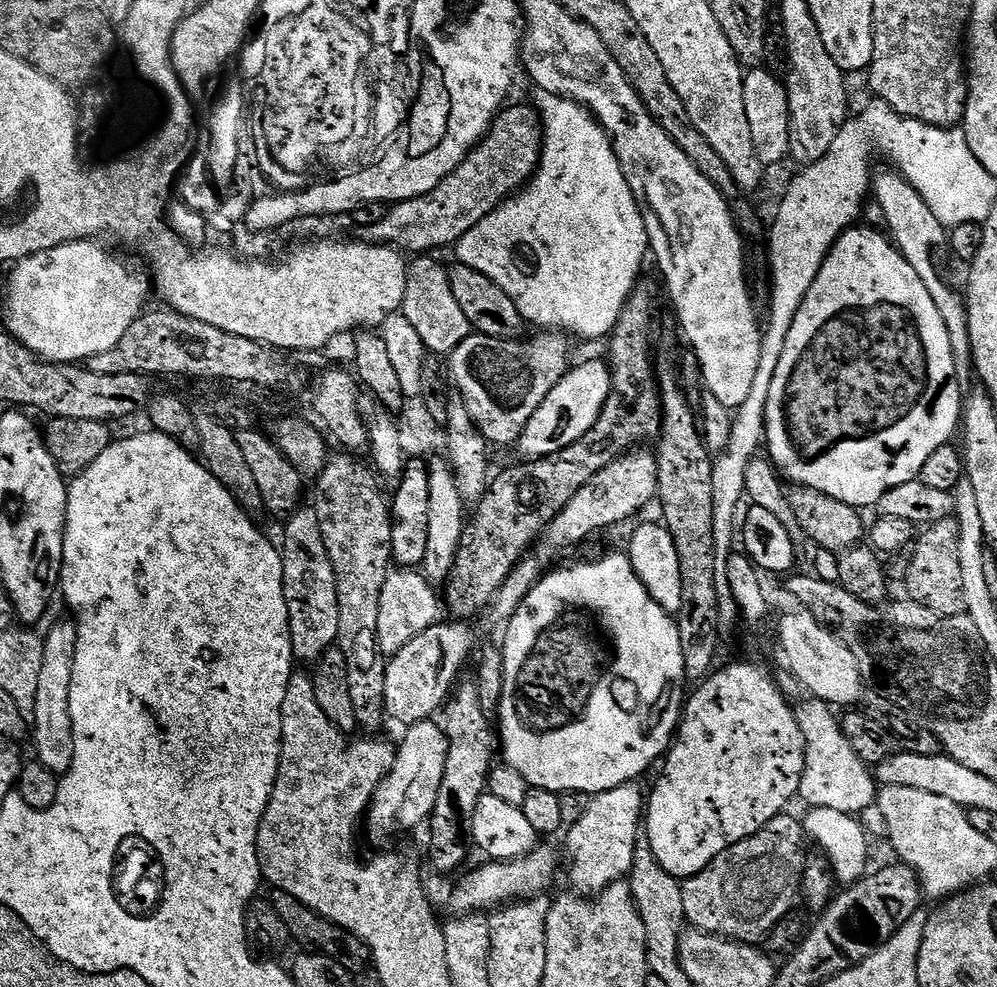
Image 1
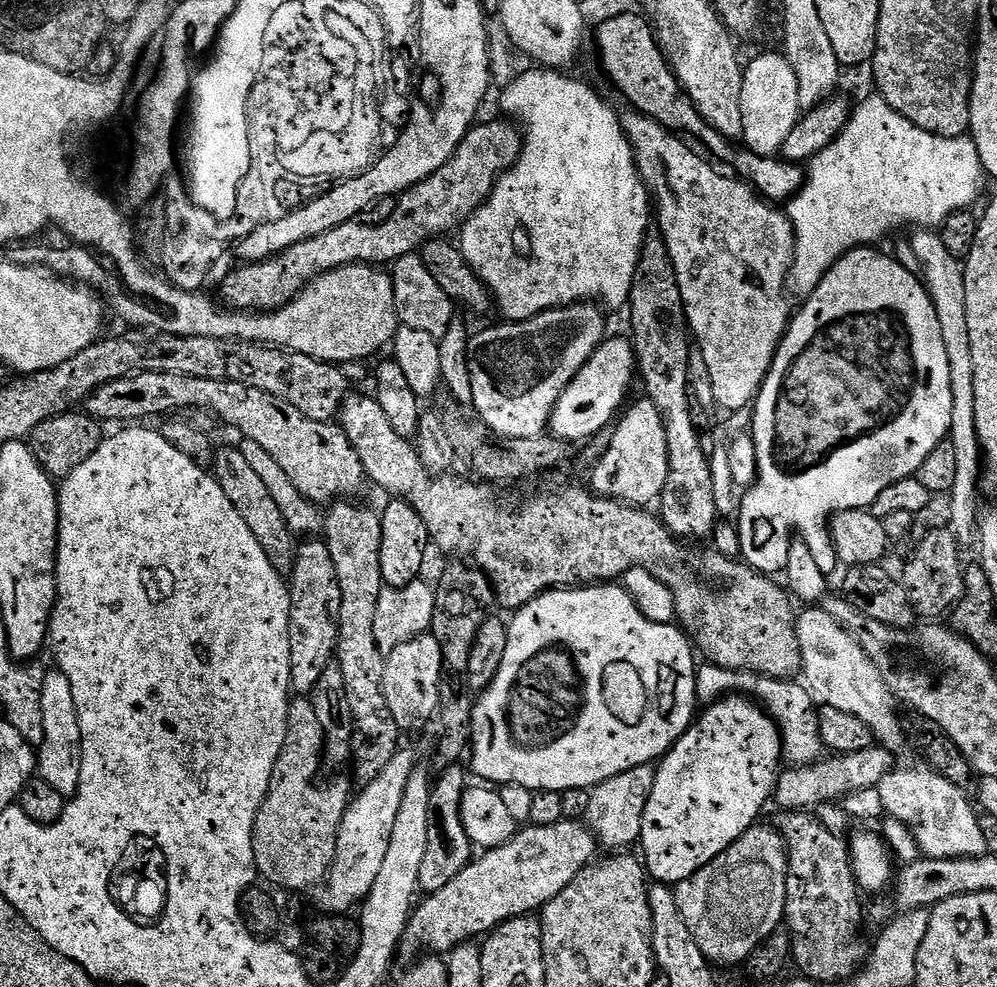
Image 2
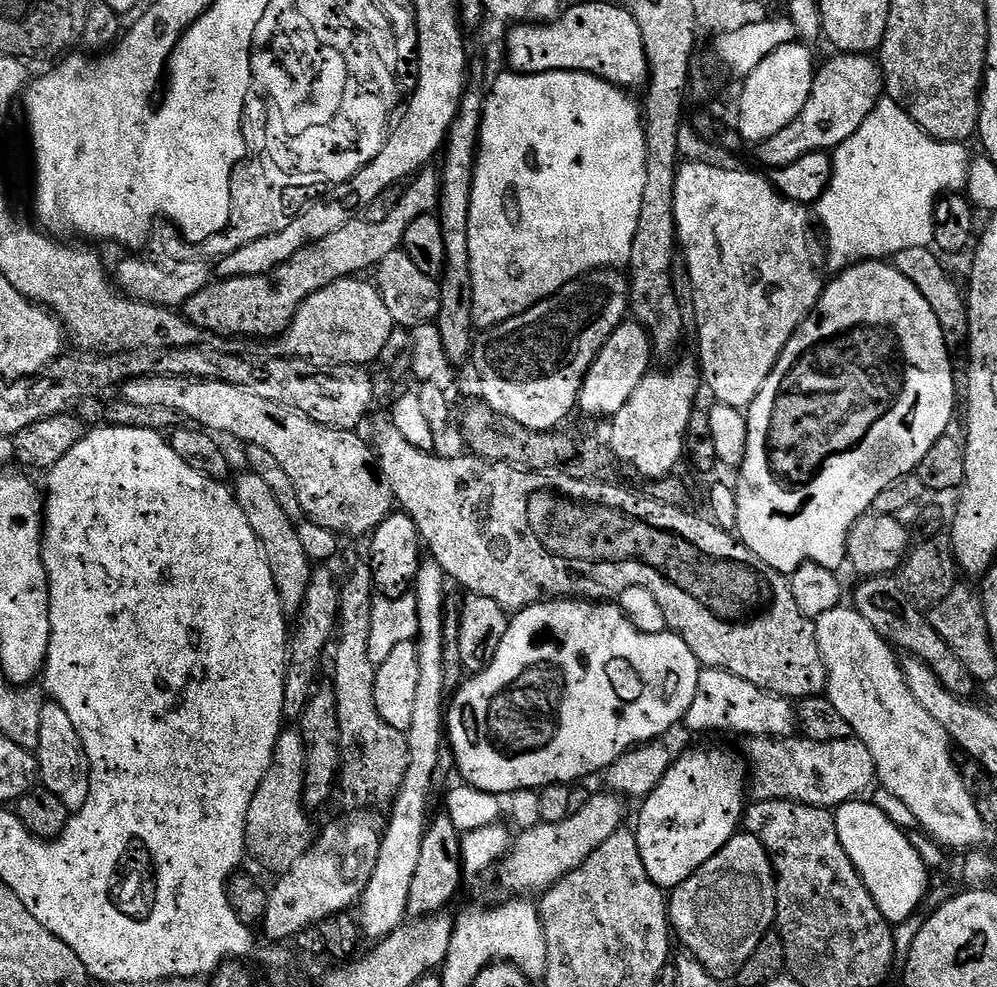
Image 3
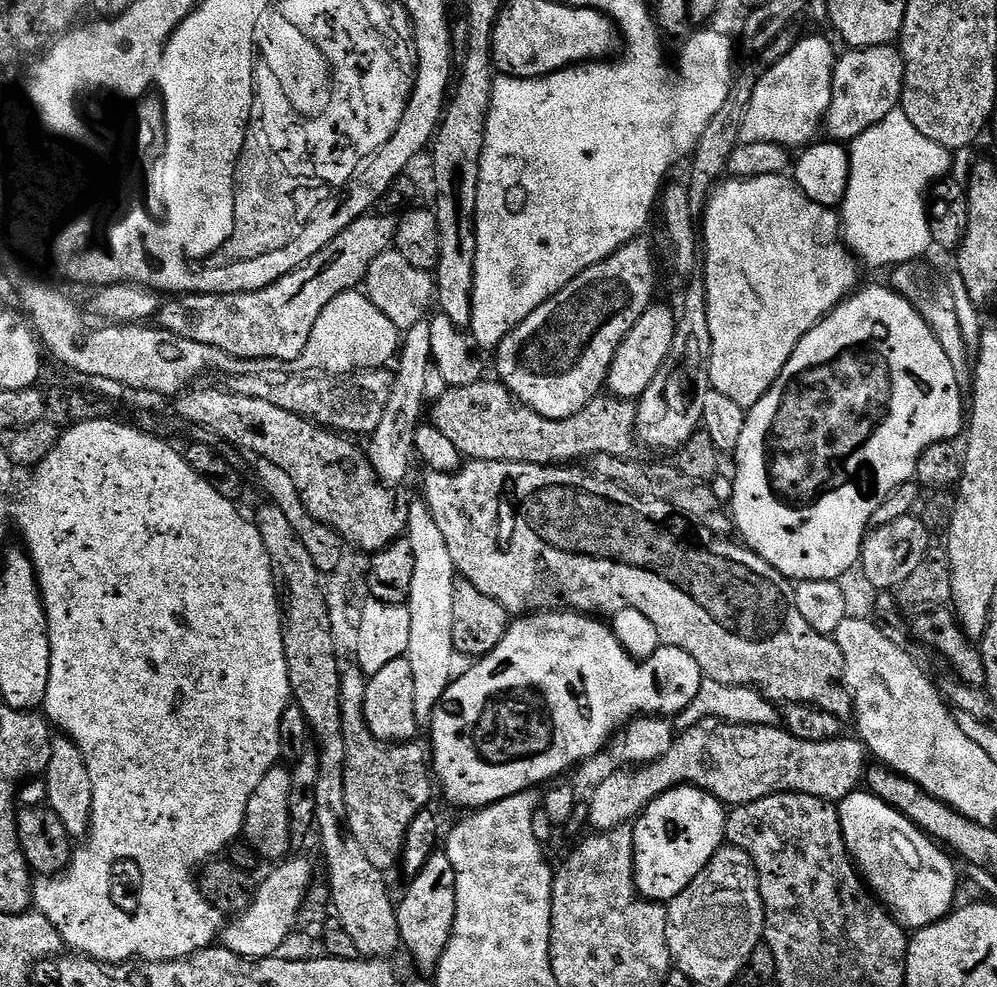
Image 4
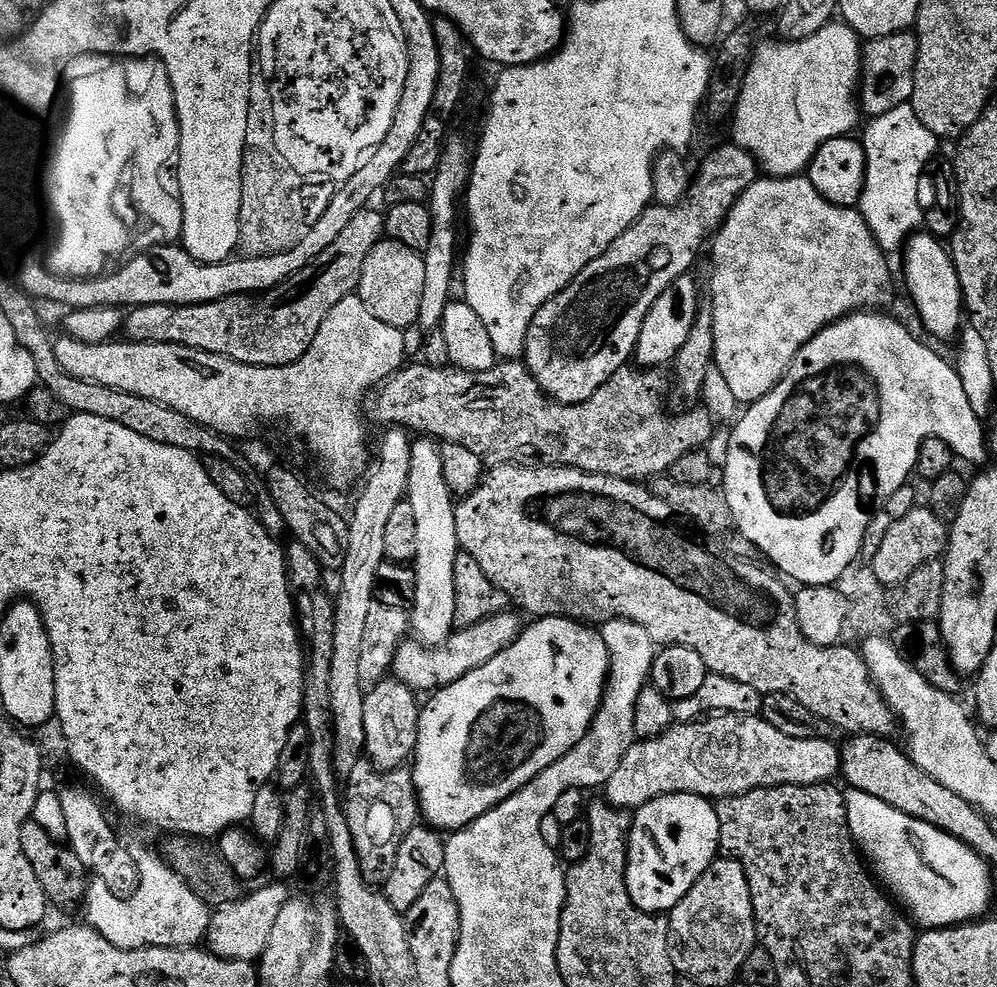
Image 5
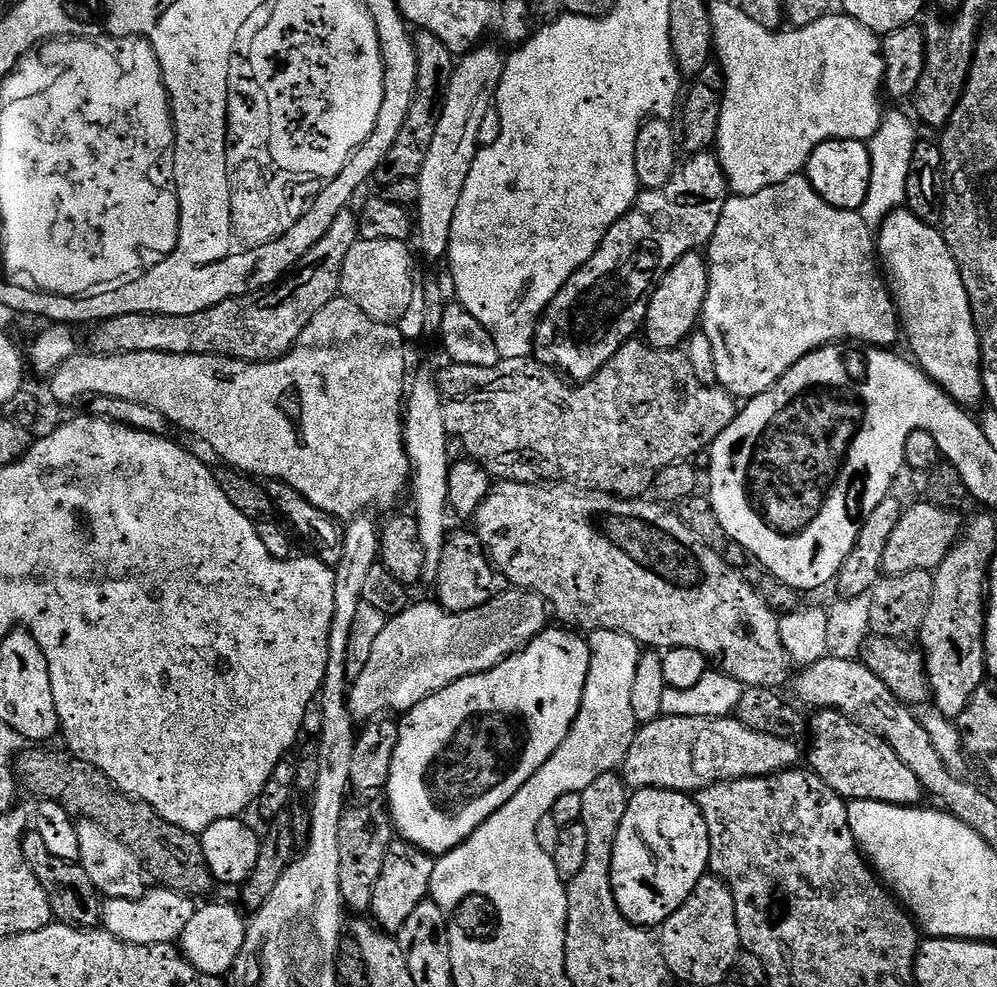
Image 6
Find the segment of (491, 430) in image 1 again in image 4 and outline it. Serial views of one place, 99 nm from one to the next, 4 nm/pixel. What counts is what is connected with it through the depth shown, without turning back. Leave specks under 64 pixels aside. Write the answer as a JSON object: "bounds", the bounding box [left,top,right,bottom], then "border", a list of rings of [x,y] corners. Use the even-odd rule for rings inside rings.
{"bounds":[494,238,656,420],"border":[[[644,238],[631,240],[628,244],[623,244],[613,256],[608,256],[602,262],[597,264],[589,264],[586,270],[582,270],[582,274],[578,274],[569,284],[562,290],[558,290],[550,297],[545,304],[538,306],[513,332],[508,332],[506,338],[502,338],[502,342],[494,350],[496,356],[496,372],[500,383],[508,387],[508,391],[512,393],[515,399],[521,404],[525,404],[528,408],[533,408],[535,412],[546,417],[548,420],[565,420],[574,414],[578,414],[587,404],[601,395],[602,389],[605,387],[608,371],[614,362],[614,354],[618,350],[618,346],[626,338],[626,334],[634,326],[634,322],[638,322],[638,318],[653,303],[656,292],[656,256],[652,253],[650,245],[644,241]]]}

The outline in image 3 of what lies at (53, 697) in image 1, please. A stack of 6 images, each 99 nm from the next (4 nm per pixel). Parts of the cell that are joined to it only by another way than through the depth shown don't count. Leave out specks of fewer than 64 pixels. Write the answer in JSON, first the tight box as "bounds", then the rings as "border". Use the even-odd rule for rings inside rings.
{"bounds":[39,703,90,814],"border":[[[45,703],[42,710],[42,734],[40,735],[39,783],[58,794],[62,806],[68,808],[69,813],[75,814],[82,806],[86,806],[86,798],[90,794],[90,774],[88,769],[88,755],[82,746],[82,738],[78,730],[74,730],[74,722],[70,722],[70,714],[61,704]]]}

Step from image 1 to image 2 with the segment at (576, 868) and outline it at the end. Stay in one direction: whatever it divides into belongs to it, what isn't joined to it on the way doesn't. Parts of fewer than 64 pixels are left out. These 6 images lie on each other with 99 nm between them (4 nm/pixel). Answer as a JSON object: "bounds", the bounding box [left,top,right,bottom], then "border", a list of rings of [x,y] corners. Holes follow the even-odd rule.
{"bounds":[586,764,656,850],"border":[[[643,764],[642,766],[634,766],[634,770],[626,770],[622,774],[618,774],[591,789],[592,797],[590,798],[586,824],[592,835],[596,837],[601,849],[618,848],[614,850],[628,850],[631,849],[628,848],[631,844],[635,845],[639,841],[640,831],[642,830],[642,814],[646,810],[646,802],[650,802],[655,777],[656,768],[652,764]]]}

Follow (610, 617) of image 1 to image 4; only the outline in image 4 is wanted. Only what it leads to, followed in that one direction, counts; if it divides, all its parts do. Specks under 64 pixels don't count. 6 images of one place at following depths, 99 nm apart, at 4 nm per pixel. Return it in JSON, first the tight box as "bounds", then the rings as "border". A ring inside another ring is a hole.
{"bounds":[430,610,702,810],"border":[[[549,610],[539,614],[525,614],[513,619],[508,625],[508,632],[498,642],[498,646],[485,656],[475,661],[473,668],[468,668],[464,673],[457,675],[445,690],[444,696],[437,705],[432,715],[430,730],[432,730],[432,748],[430,744],[430,764],[434,769],[435,779],[444,787],[448,800],[457,804],[464,810],[479,810],[487,808],[489,804],[496,804],[520,792],[535,789],[535,784],[547,785],[555,781],[563,772],[568,772],[579,760],[588,760],[596,756],[600,751],[609,747],[610,741],[617,735],[618,730],[623,729],[633,718],[643,714],[646,716],[659,716],[661,718],[673,718],[679,714],[687,713],[690,702],[700,693],[702,673],[698,662],[686,654],[681,648],[669,648],[660,646],[649,660],[639,664],[634,657],[628,656],[629,649],[618,642],[616,633],[612,631],[607,623],[604,624],[600,618],[593,618],[588,614],[581,614],[571,610]]]}

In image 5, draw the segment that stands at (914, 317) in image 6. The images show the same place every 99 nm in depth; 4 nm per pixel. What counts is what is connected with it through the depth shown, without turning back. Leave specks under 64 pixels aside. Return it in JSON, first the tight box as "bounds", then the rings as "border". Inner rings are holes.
{"bounds":[904,234,962,340],"border":[[[913,234],[906,241],[908,253],[904,256],[904,280],[908,283],[908,296],[924,323],[924,328],[936,340],[948,340],[961,331],[962,297],[956,268],[951,255],[939,239],[931,234]]]}

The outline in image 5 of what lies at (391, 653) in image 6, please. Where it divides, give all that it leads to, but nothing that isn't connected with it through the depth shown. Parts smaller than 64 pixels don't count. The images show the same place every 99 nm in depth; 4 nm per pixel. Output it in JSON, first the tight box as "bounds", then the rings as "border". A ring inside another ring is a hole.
{"bounds":[390,611,522,693],"border":[[[511,611],[496,612],[477,624],[457,627],[442,643],[432,647],[419,642],[401,643],[390,660],[391,675],[403,687],[417,693],[431,693],[433,690],[445,688],[447,684],[454,683],[466,673],[481,668],[520,635],[522,623],[520,624],[519,618],[515,616],[517,613]]]}

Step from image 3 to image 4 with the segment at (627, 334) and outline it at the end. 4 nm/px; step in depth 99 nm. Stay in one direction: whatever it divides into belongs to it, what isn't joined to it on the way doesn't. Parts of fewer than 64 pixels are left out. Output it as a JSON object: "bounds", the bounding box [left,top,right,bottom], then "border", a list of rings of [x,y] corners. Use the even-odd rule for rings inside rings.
{"bounds":[606,302,677,401],"border":[[[656,302],[640,315],[638,322],[634,322],[634,326],[618,346],[614,354],[614,362],[608,371],[606,388],[611,395],[618,396],[621,400],[631,401],[642,396],[654,381],[659,368],[666,362],[667,355],[670,354],[674,343],[677,317],[675,311],[672,313],[666,305]]]}

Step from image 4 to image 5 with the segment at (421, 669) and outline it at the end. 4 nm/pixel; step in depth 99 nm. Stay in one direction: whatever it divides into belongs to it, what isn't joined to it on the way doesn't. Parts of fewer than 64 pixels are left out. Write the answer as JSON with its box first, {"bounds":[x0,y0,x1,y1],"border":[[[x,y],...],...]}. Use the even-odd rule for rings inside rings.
{"bounds":[406,436,456,647],"border":[[[424,436],[411,443],[406,496],[414,518],[417,554],[414,567],[416,606],[410,612],[410,628],[419,643],[432,647],[450,635],[447,627],[449,624],[451,627],[452,614],[449,609],[443,610],[442,596],[449,593],[451,578],[455,575],[456,543],[454,494],[445,484],[439,445],[431,437]]]}

